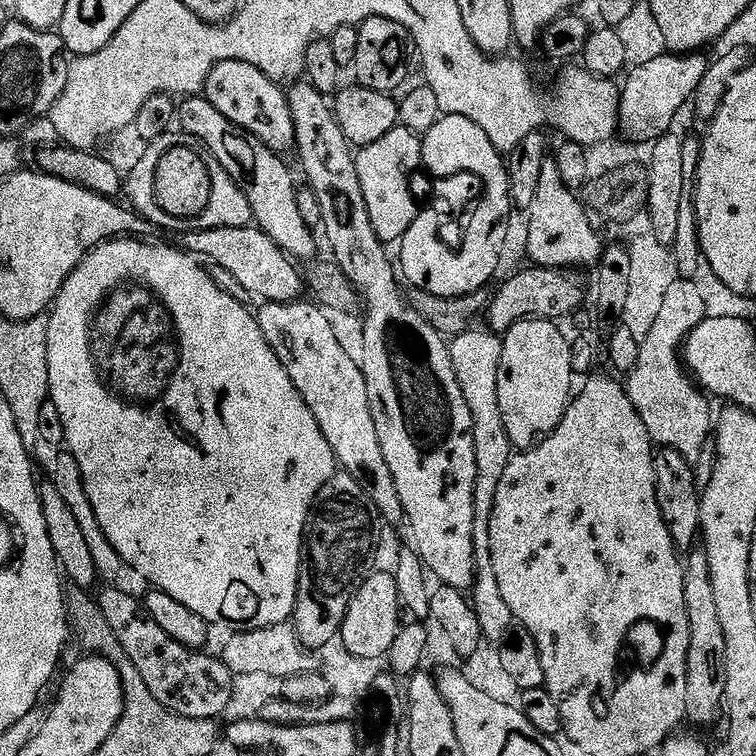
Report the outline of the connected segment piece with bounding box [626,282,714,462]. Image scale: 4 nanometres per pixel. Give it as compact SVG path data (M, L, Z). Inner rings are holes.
M677 282L670 287L663 299L662 310L654 321L650 332L641 339L640 353L638 354L638 366L634 366L632 372L627 373L626 387L630 402L634 402L634 410L638 410L638 418L646 426L653 445L660 448L673 448L682 458L696 462L704 452L704 447L709 447L710 437L714 432L714 412L708 409L709 397L694 383L691 375L686 371L682 363L682 349L684 341L689 334L697 328L706 318L709 311L708 304L704 301L704 292L696 284L684 284Z

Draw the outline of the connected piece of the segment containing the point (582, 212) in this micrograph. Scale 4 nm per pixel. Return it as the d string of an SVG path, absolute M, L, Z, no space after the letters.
M555 159L545 160L542 178L538 178L538 190L534 190L534 202L526 210L528 216L528 256L537 268L563 268L585 270L599 265L604 255L605 241L600 241L592 220L573 189L562 182Z

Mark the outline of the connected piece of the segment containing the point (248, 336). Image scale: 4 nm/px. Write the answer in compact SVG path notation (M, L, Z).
M113 238L97 244L72 271L70 278L66 278L47 317L48 394L51 404L58 406L67 451L78 462L78 470L82 470L86 498L90 498L94 518L98 518L102 534L110 538L110 546L166 589L174 602L182 602L186 610L198 614L210 626L229 624L232 630L247 630L289 623L296 610L300 561L310 513L322 486L326 486L338 471L336 455L330 450L330 442L326 442L314 414L310 414L310 406L306 406L302 394L298 394L294 382L290 382L290 374L286 374L282 362L278 362L278 354L274 354L270 342L266 342L254 312L239 304L230 293L223 292L207 272L209 269L183 248L144 243L148 242L140 238Z

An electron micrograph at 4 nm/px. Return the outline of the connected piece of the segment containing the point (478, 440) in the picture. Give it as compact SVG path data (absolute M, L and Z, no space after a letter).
M469 330L460 336L451 337L448 353L454 362L454 374L458 374L458 386L462 386L462 394L466 398L466 406L470 406L472 415L472 433L474 434L474 450L476 451L476 485L474 486L474 558L476 559L476 583L470 589L470 603L476 612L478 626L483 643L498 646L506 638L506 634L514 626L514 617L510 606L506 606L506 598L502 598L502 589L498 586L498 578L494 578L494 562L490 558L490 514L494 510L494 494L498 494L498 482L502 482L502 474L512 461L514 449L506 434L506 426L502 422L502 406L498 406L498 366L502 362L503 339L491 330L476 332Z

